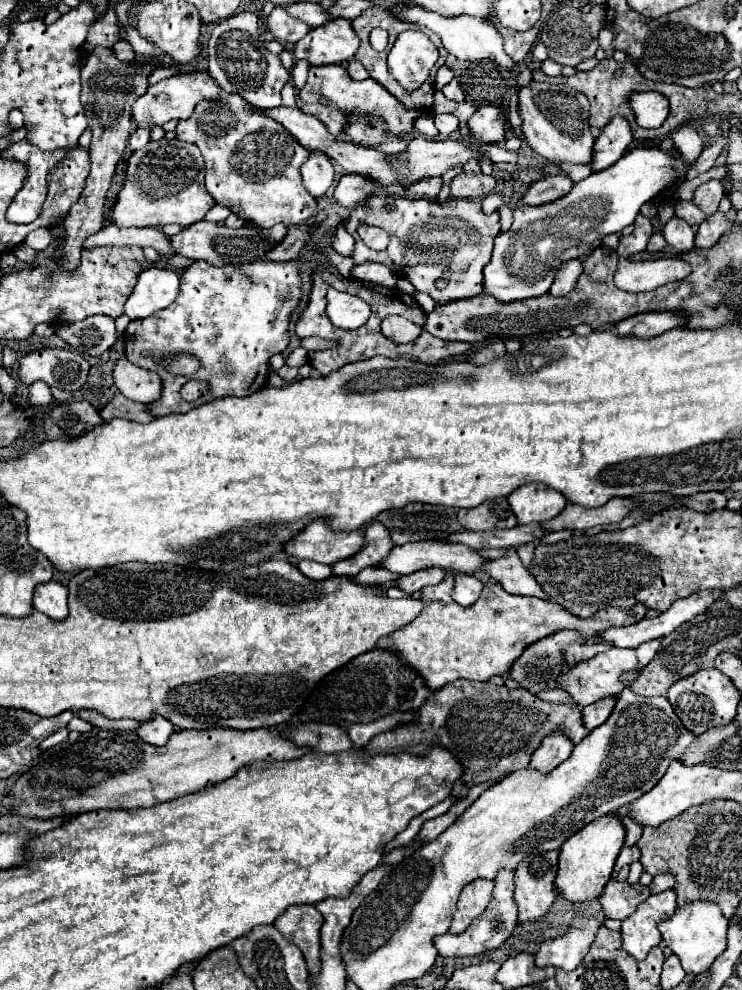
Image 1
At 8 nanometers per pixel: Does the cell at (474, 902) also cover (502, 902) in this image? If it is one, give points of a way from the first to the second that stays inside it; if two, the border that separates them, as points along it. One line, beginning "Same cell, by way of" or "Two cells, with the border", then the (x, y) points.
Two cells, with the border (452, 935), (460, 935), (463, 931), (466, 931), (467, 927), (485, 912), (492, 899), (493, 889), (495, 888), (494, 880)

